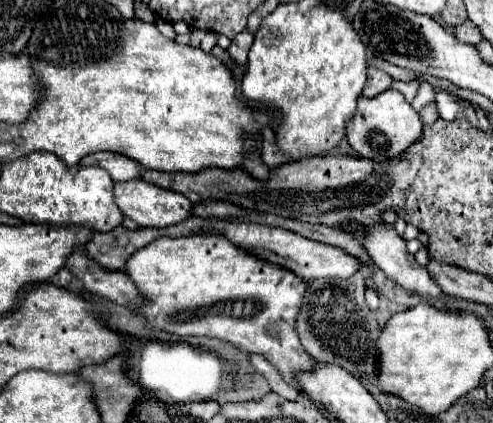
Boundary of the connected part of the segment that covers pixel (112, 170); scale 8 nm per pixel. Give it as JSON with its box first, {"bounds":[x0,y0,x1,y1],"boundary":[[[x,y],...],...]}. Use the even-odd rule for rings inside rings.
{"bounds":[80,153,142,181],"boundary":[[[92,153],[90,157],[84,157],[80,165],[100,165],[110,173],[114,181],[128,181],[128,179],[142,179],[142,167],[118,153]]]}

